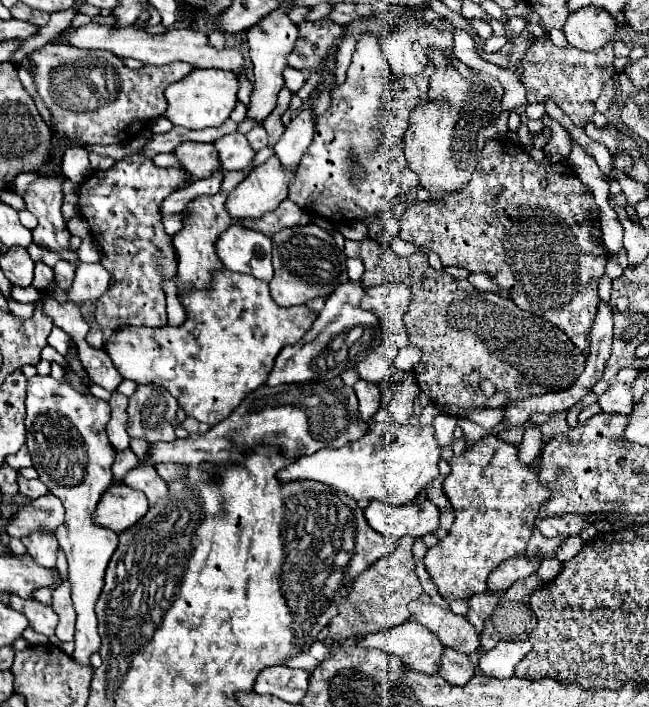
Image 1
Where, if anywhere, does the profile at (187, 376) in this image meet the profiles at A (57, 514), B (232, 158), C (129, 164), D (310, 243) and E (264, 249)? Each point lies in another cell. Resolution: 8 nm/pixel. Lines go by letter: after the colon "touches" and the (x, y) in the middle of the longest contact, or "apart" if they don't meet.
A: apart
B: apart
C: touches (136, 325)
D: touches (279, 304)
E: touches (246, 274)

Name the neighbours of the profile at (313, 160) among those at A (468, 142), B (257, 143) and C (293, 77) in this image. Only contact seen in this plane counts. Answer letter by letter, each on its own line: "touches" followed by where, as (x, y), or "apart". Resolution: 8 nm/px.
A: touches (410, 168)
B: apart
C: apart

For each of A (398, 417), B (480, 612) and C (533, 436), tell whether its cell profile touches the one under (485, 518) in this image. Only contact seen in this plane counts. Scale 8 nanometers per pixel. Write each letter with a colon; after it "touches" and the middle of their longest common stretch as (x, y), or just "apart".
A: apart
B: touches (478, 593)
C: touches (518, 457)

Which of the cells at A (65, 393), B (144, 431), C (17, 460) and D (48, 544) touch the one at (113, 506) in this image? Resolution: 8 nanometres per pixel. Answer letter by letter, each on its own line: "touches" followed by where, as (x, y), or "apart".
A: touches (95, 509)
B: apart
C: apart
D: apart

